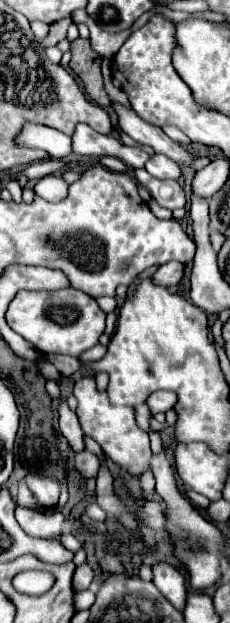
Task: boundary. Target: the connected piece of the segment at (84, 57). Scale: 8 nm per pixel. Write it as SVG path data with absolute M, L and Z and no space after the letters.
M77 38L71 42L71 62L69 68L81 78L85 92L89 98L107 108L111 104L107 92L103 90L103 76L101 76L101 56L91 48L91 40Z

